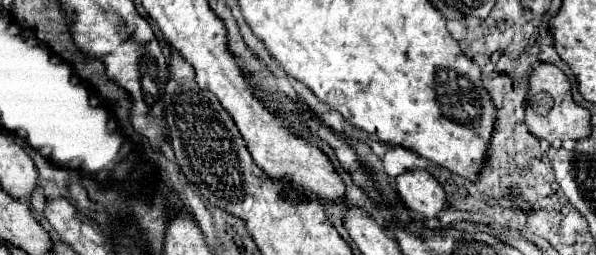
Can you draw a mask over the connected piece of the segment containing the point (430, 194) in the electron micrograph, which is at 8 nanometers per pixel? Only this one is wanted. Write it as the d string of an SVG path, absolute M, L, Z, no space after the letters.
M409 169L397 175L395 187L407 209L419 213L425 219L437 217L447 205L443 187L423 169Z

